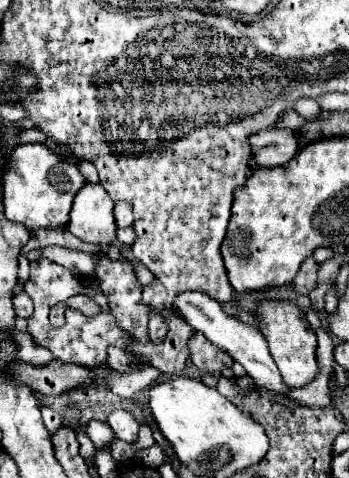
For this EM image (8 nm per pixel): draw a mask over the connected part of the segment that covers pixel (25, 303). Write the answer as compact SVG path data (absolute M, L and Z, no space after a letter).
M26 292L16 294L16 314L18 314L20 318L30 318L30 316L32 316L32 310L34 310L32 298L30 298Z

